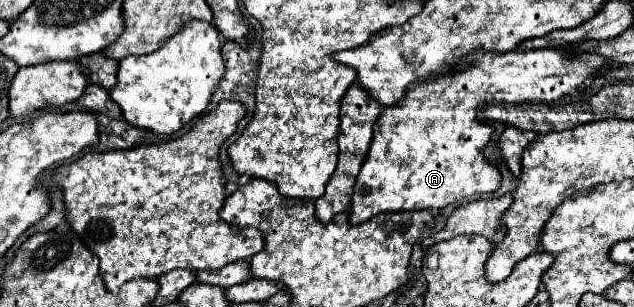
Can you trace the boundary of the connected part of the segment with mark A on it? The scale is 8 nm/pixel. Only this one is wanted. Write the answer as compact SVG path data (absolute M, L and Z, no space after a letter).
M546 48L546 50L528 50L528 52L506 52L506 54L476 54L476 58L468 58L472 62L472 66L468 66L466 70L462 70L460 74L452 74L452 76L444 76L444 78L436 78L436 82L420 82L420 86L412 86L412 94L408 94L408 98L404 98L404 102L400 102L400 106L392 106L392 110L384 110L376 124L374 124L374 138L372 138L372 144L370 144L370 150L368 150L368 156L362 164L362 170L358 174L358 180L354 184L354 194L352 194L352 204L350 204L350 224L352 226L358 226L362 222L368 222L372 216L380 214L380 212L412 212L412 210L432 210L432 212L438 212L442 208L446 208L448 204L454 204L454 202L460 202L464 198L472 198L476 194L492 194L500 188L500 172L496 166L492 166L486 158L484 158L484 150L490 142L490 136L492 136L492 128L484 122L484 118L480 118L480 110L486 106L486 100L506 100L506 102L524 102L526 98L536 98L536 102L556 102L560 100L562 96L578 96L580 90L588 88L592 84L592 76L602 68L606 66L608 62L600 56L588 56L588 54L576 54L574 58L570 54L566 54L564 50L552 50L552 48Z

